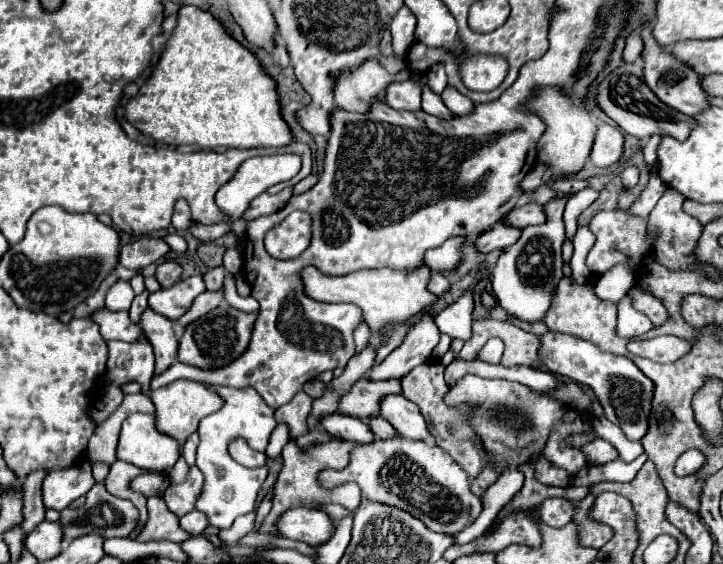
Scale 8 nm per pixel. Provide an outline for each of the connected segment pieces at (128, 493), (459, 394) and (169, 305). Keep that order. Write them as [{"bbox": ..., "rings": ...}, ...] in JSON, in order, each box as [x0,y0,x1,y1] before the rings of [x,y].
[{"bbox":[106,461,148,539],"rings":[[[114,461],[110,465],[110,473],[106,477],[106,489],[112,495],[116,495],[116,497],[132,501],[140,513],[136,529],[128,535],[130,539],[136,539],[138,537],[140,531],[144,529],[144,523],[146,523],[148,518],[146,507],[147,498],[142,493],[138,493],[138,491],[132,491],[132,487],[130,487],[132,479],[138,477],[138,475],[142,475],[142,473],[146,473],[146,471],[144,469],[138,469],[134,465],[128,465],[126,461]]]},{"bbox":[444,375,570,497],"rings":[[[464,375],[462,379],[458,379],[446,393],[444,401],[448,407],[456,407],[462,403],[476,407],[468,423],[472,425],[474,433],[480,437],[484,449],[490,455],[490,467],[484,467],[476,479],[470,479],[470,491],[476,497],[482,497],[484,491],[500,477],[500,467],[513,468],[525,463],[534,465],[534,477],[544,485],[558,485],[563,488],[570,485],[568,473],[552,465],[542,455],[552,425],[560,421],[566,413],[566,407],[560,401],[536,393],[522,383],[506,379],[482,379],[478,375]]]},{"bbox":[148,275,204,321],"rings":[[[194,275],[188,279],[178,281],[176,285],[168,287],[168,289],[160,289],[156,293],[148,295],[148,307],[152,311],[156,311],[158,315],[168,317],[170,321],[176,321],[178,317],[182,317],[192,301],[204,293],[204,277],[202,275]]]}]

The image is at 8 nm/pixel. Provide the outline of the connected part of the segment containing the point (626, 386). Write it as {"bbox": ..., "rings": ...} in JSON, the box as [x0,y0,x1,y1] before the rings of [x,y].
{"bbox":[540,331,654,441],"rings":[[[548,331],[546,335],[540,337],[540,355],[542,355],[542,363],[554,375],[562,375],[568,377],[570,381],[588,385],[600,399],[604,407],[604,415],[614,425],[618,425],[630,441],[640,441],[648,433],[648,415],[654,399],[654,385],[630,359],[602,353],[596,345],[580,337],[572,337],[556,331]]]}

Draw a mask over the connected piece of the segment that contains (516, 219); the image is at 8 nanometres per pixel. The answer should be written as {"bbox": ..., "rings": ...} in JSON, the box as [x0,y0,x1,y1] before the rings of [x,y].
{"bbox":[506,203,546,229],"rings":[[[528,203],[522,207],[516,207],[508,213],[506,221],[508,225],[516,225],[520,229],[524,229],[526,225],[542,225],[546,223],[546,213],[544,213],[544,205],[540,203]]]}

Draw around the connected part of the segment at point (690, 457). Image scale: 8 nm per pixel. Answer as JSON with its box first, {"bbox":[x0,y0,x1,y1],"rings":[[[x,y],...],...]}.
{"bbox":[675,449,706,477],"rings":[[[690,449],[682,453],[676,461],[675,474],[684,477],[698,471],[706,463],[706,458],[702,456],[704,456],[703,453],[698,449]]]}

